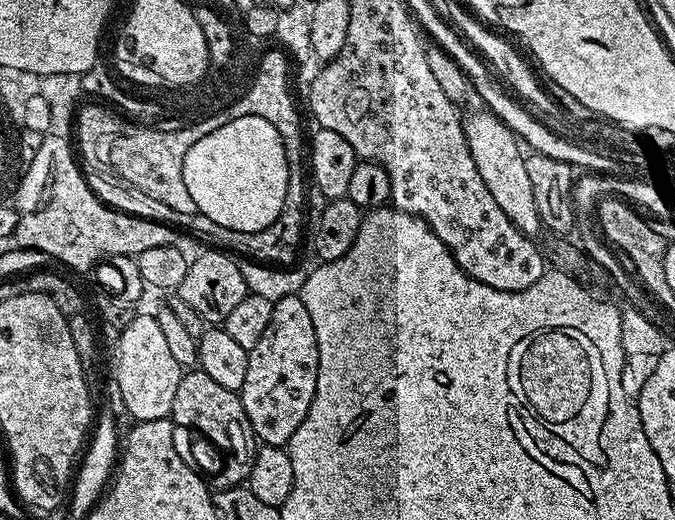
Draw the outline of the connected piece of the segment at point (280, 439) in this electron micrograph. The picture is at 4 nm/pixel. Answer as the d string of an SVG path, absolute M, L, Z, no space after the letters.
M299 295L286 296L273 303L270 323L266 326L262 338L258 338L258 346L248 349L246 382L242 382L238 395L246 410L246 418L250 418L253 437L261 445L269 444L275 448L287 446L294 430L302 426L302 418L306 418L310 410L317 382L318 342L314 334L314 322L310 322L310 313L306 311L306 306L301 302Z

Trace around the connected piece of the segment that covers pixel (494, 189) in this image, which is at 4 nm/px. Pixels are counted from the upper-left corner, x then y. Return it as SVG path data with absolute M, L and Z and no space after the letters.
M489 110L472 112L463 117L466 146L470 146L470 158L474 158L474 166L478 166L478 174L482 174L482 182L486 182L486 190L498 202L502 214L514 222L521 234L536 238L542 231L538 202L534 202L534 190L526 171L525 153L518 137Z

